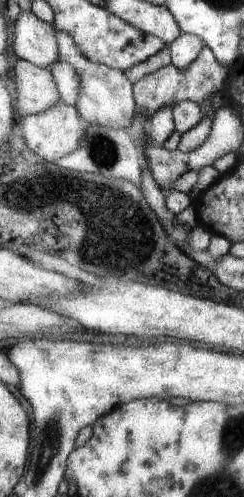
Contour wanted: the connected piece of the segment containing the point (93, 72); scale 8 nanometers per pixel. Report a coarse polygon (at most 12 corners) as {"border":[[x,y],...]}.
{"border":[[54,30],[57,59],[79,76],[74,106],[89,124],[129,131],[132,83],[87,60],[71,34]]}

